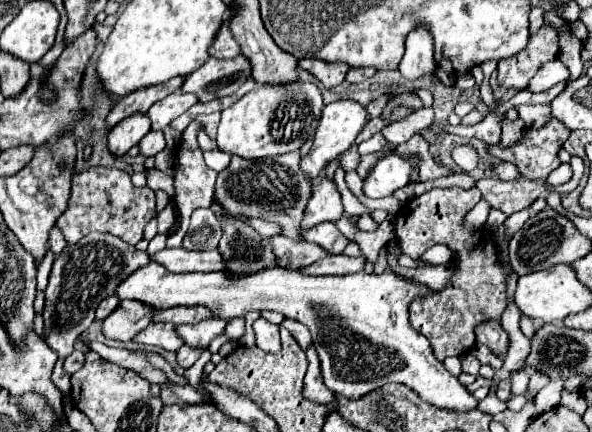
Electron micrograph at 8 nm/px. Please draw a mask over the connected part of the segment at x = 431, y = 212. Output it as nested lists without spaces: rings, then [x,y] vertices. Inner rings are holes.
[[[476,187],[462,189],[432,189],[412,201],[408,201],[400,213],[396,215],[394,233],[396,243],[404,255],[418,259],[432,245],[444,243],[456,253],[456,273],[452,283],[430,295],[418,297],[414,305],[410,305],[410,325],[422,333],[432,346],[434,356],[443,361],[448,355],[462,355],[476,345],[474,329],[484,319],[500,319],[506,309],[506,271],[498,263],[498,249],[484,237],[492,237],[492,233],[484,229],[464,229],[462,217],[468,213],[482,195]]]

